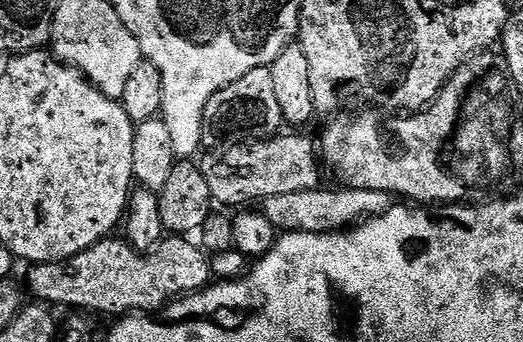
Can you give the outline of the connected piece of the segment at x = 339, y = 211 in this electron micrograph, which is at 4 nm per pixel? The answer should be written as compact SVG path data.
M321 186L314 190L306 190L298 194L274 194L274 198L266 198L262 201L262 214L274 225L281 233L285 232L334 232L355 226L365 218L373 216L383 216L389 208L393 207L393 197L387 192L378 190L358 190L357 188L346 188L336 186L331 192L327 186Z

